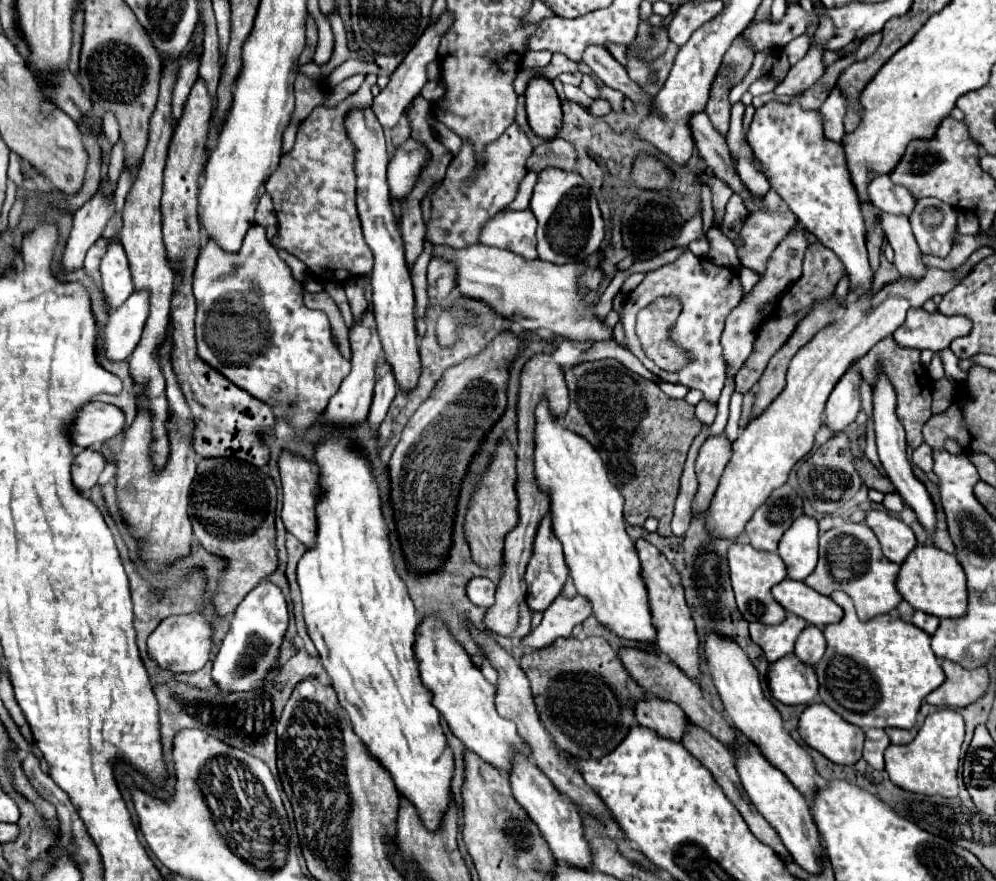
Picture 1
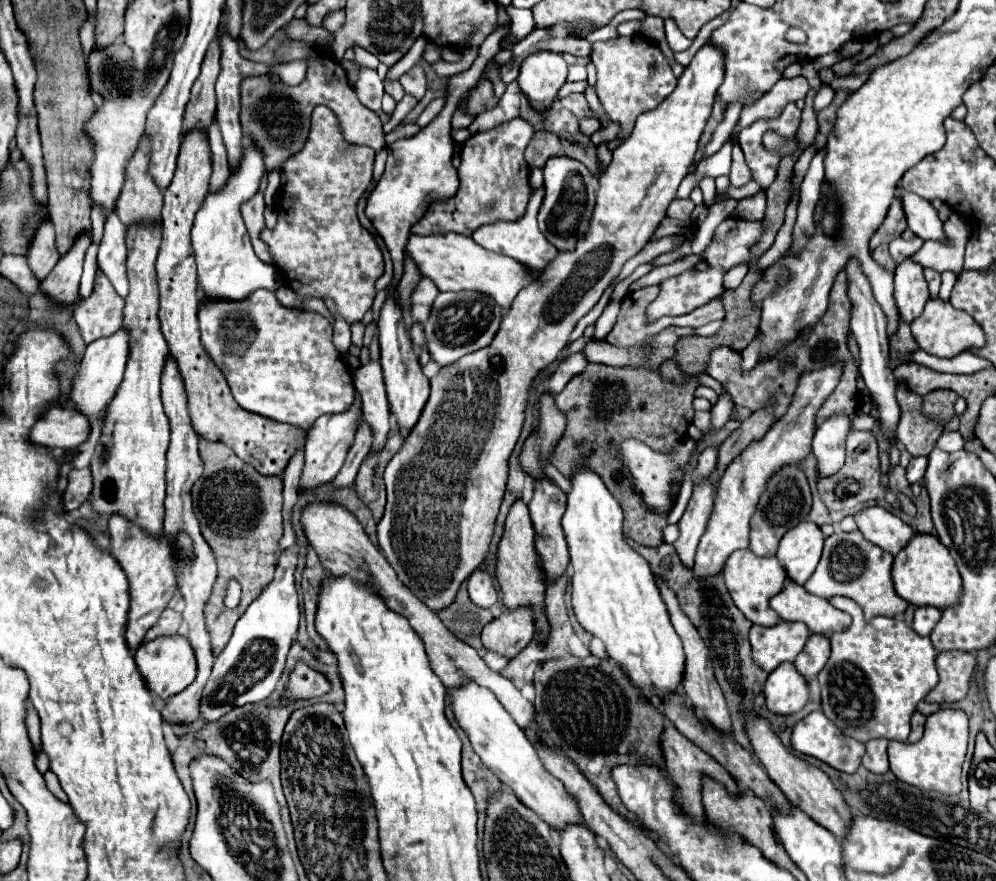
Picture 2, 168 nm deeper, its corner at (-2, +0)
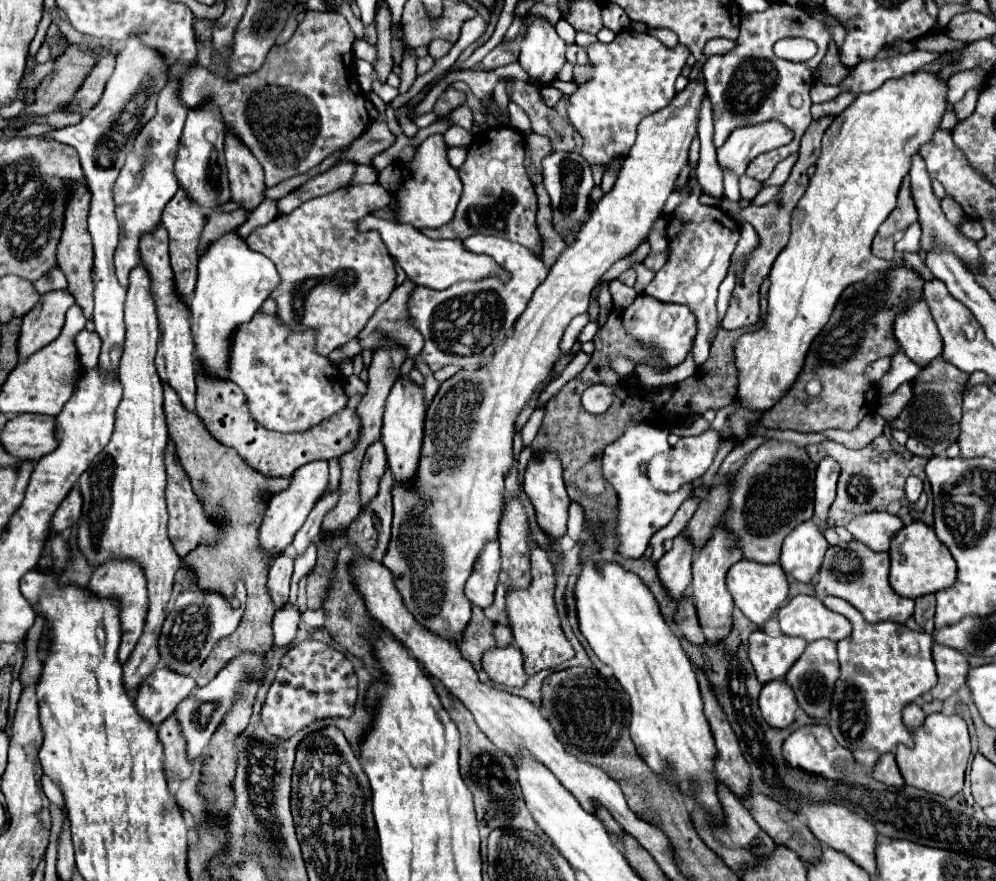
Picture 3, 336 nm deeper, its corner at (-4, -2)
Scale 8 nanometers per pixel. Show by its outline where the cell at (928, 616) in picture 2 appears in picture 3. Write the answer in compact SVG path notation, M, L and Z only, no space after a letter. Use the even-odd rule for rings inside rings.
M932 594L922 596L922 598L916 598L916 608L914 608L916 624L920 628L924 628L924 622L934 616L934 610L936 610L936 598Z

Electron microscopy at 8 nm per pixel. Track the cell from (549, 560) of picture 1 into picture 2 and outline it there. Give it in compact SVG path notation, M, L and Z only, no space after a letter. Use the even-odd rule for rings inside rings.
M536 478L534 480L534 494L532 494L532 500L528 502L528 510L530 510L530 518L532 518L532 524L534 524L534 530L536 530L536 552L540 556L540 564L542 564L542 570L546 572L548 576L548 582L562 576L568 562L570 562L570 556L568 556L568 546L566 546L566 538L564 538L564 532L562 532L562 516L566 512L566 494L556 486L552 484L548 478Z

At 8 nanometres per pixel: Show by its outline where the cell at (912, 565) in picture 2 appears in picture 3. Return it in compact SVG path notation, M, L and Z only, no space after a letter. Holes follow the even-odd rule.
M912 522L892 538L890 558L890 586L896 590L896 594L904 598L936 594L956 582L956 562L950 550L936 538L934 530L924 522Z

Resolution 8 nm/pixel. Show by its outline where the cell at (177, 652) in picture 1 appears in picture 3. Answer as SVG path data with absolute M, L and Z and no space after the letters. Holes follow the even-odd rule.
M158 666L140 682L134 700L140 714L156 726L166 720L194 688L196 680L192 676L176 674L174 670L168 670L168 666Z

